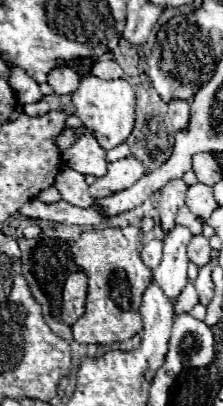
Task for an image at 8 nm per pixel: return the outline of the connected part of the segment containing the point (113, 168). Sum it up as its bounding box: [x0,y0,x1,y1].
[90,156,146,198]

